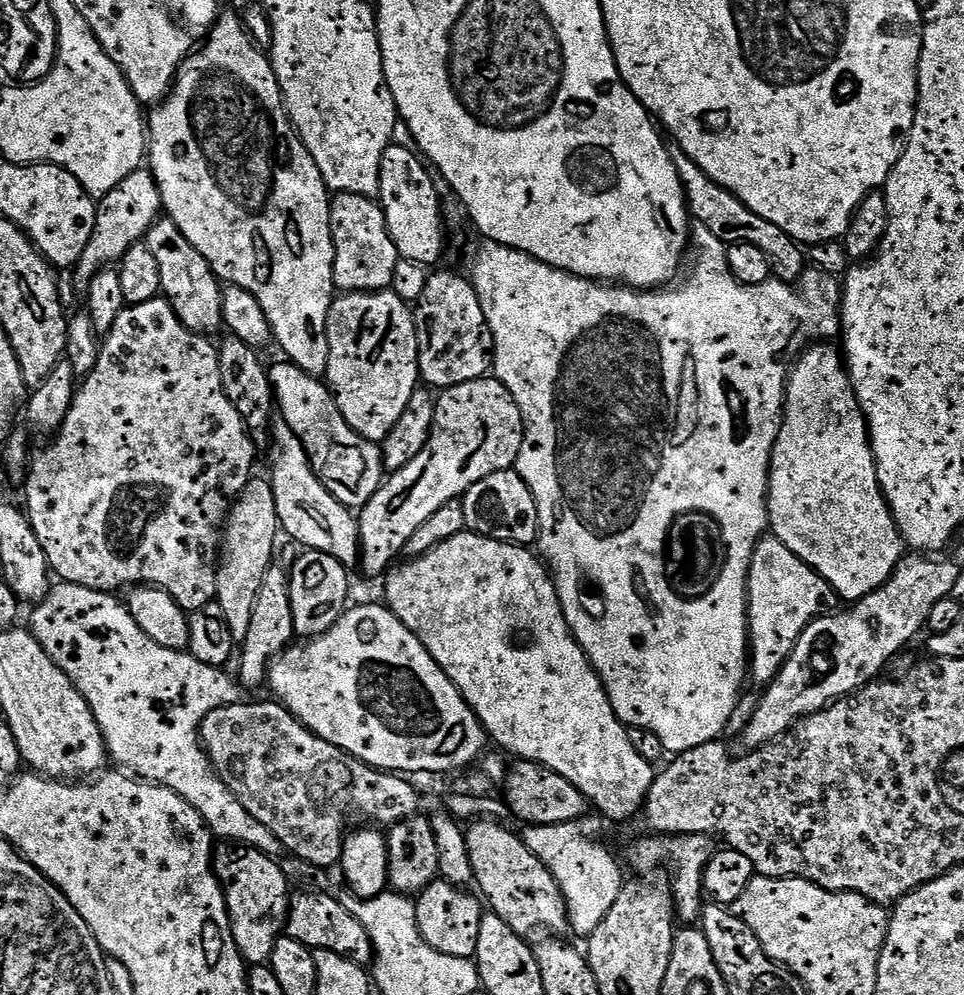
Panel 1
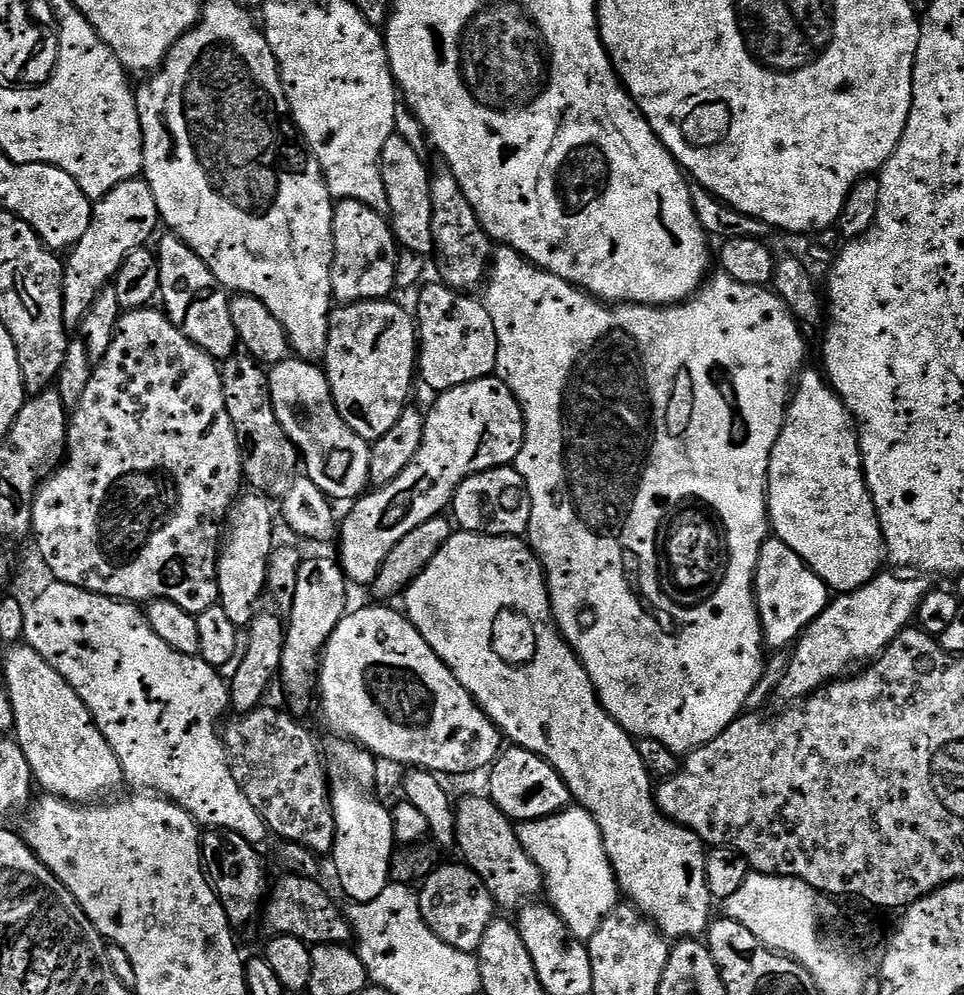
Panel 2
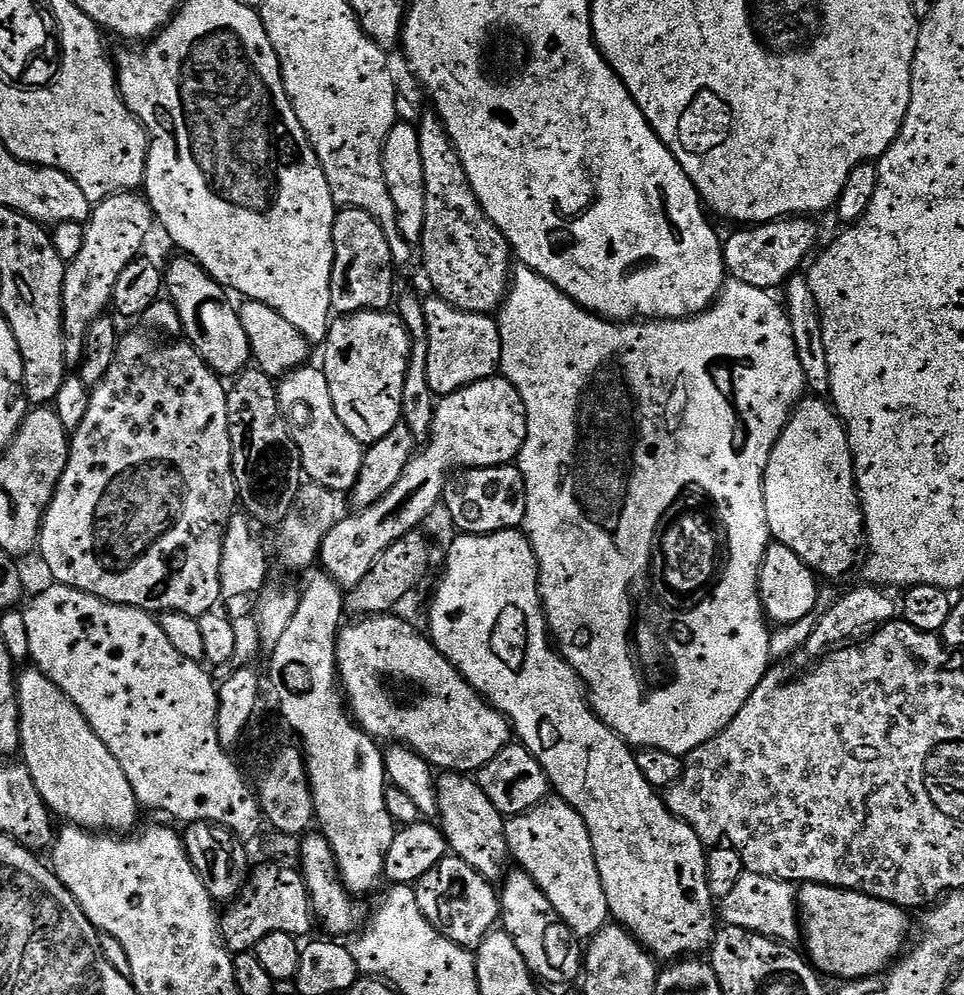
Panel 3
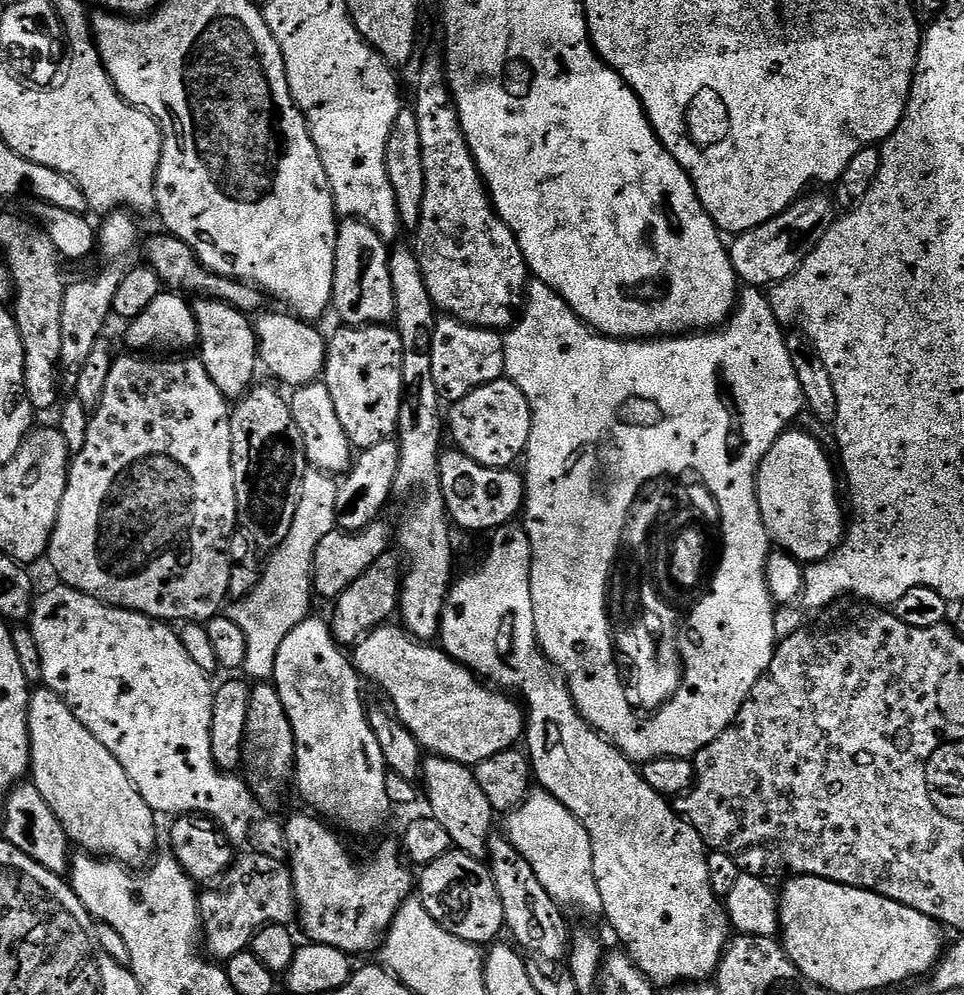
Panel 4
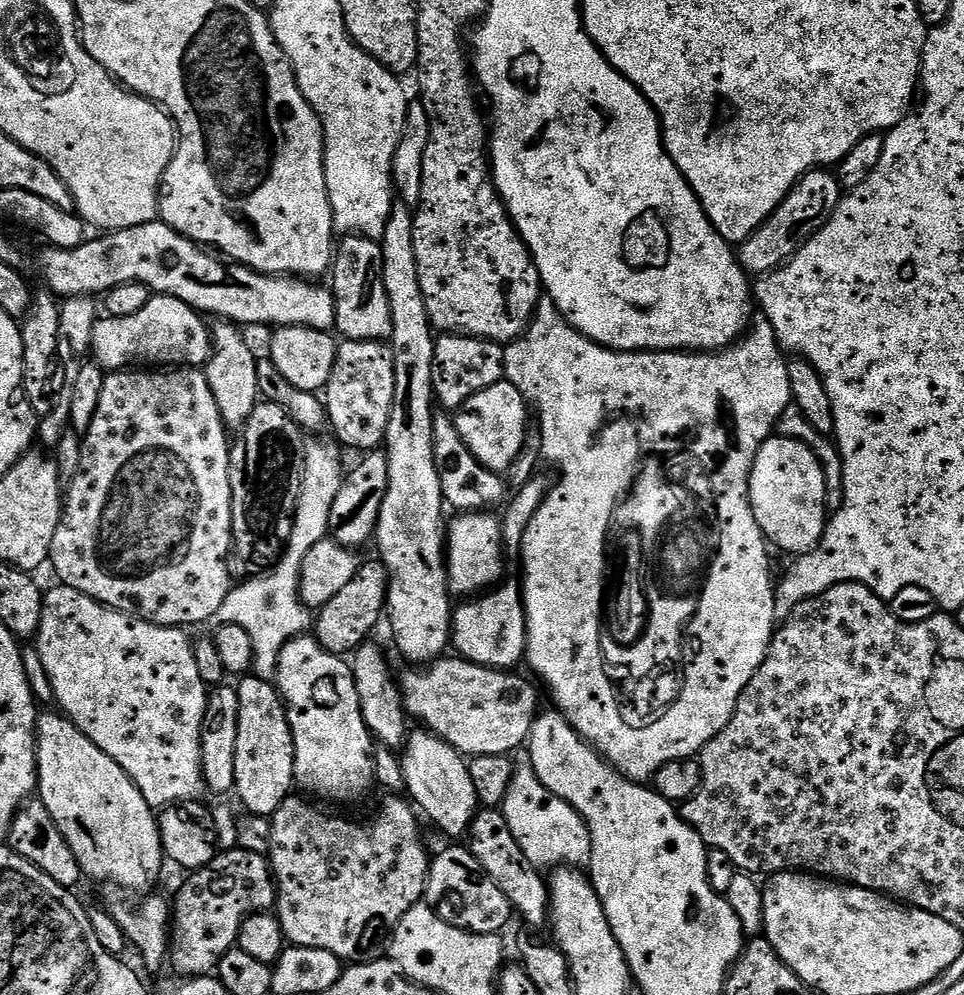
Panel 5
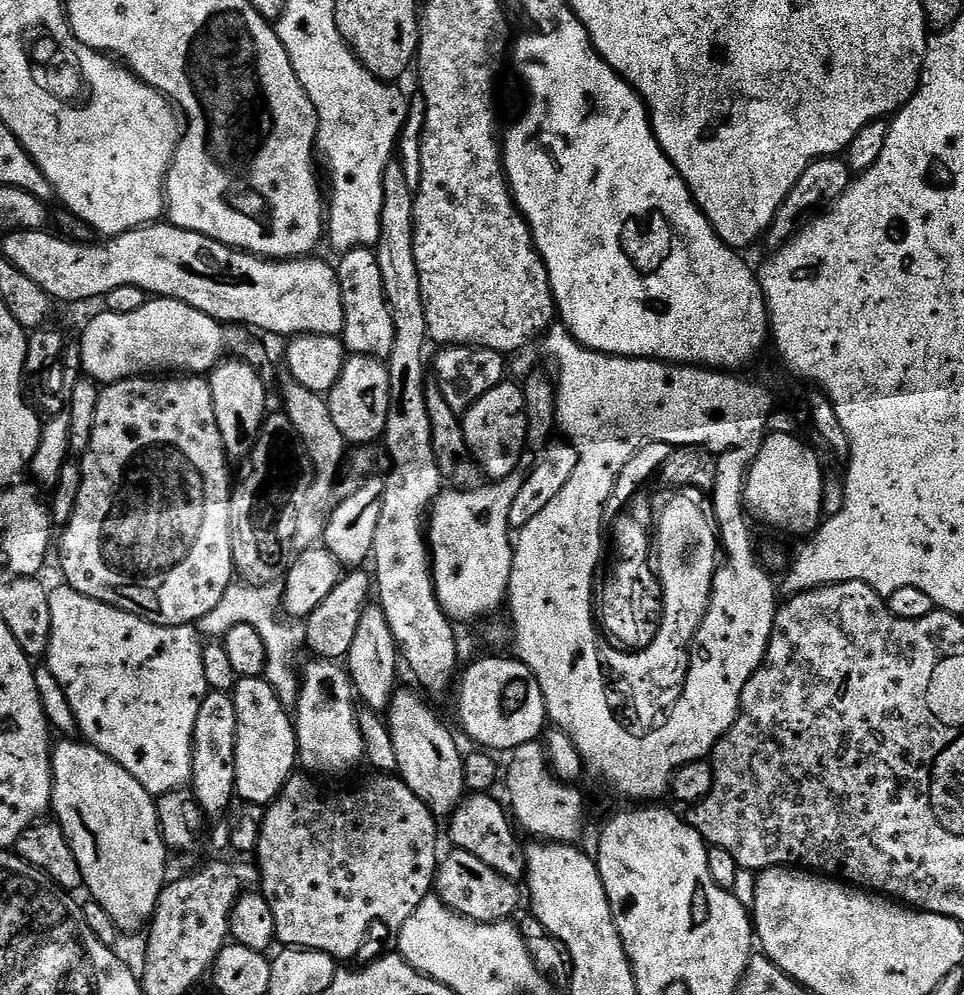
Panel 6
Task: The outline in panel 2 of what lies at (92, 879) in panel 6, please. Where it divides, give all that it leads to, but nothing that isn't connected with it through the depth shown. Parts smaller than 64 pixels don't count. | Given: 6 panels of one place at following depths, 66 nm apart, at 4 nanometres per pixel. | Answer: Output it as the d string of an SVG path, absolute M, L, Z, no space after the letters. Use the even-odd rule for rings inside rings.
M16 646L11 650L13 652L4 660L2 679L4 679L8 687L8 697L10 698L10 706L14 714L14 739L17 744L22 746L22 754L26 754L26 762L30 762L33 781L39 787L41 784L44 787L43 791L47 795L56 796L59 800L70 800L74 804L90 804L112 794L107 794L107 792L112 792L119 784L123 785L125 783L124 771L114 754L114 750L110 746L110 742L106 742L102 730L98 730L98 726L94 722L94 718L90 714L86 702L82 702L82 698L78 698L78 694L74 694L74 686L70 686L70 682L66 682L66 678L62 678L62 674L58 674L58 670L54 670L54 666L50 666L50 662L46 662L46 658L42 658L42 654L38 654L33 648L27 646Z

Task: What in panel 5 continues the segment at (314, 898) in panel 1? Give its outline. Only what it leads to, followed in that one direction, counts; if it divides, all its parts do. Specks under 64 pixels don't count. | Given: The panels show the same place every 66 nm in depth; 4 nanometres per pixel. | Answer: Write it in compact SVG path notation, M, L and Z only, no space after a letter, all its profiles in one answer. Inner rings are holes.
M232 846L229 852L217 851L216 857L204 868L195 869L192 876L180 888L174 900L174 927L170 932L170 968L181 977L207 976L219 969L222 958L237 947L242 922L250 916L267 913L276 907L276 880L272 877L272 865L265 853L251 852Z

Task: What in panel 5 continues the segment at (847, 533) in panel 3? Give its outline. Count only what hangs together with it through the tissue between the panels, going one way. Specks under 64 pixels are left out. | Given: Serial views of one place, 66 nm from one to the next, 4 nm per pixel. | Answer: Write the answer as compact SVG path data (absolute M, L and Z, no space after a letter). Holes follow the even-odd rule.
M773 434L758 450L754 458L754 466L750 470L748 483L748 501L754 510L754 522L762 530L765 540L769 545L781 548L791 554L813 552L824 536L824 528L830 519L828 504L828 480L824 477L824 468L820 460L800 440L791 440L788 436Z

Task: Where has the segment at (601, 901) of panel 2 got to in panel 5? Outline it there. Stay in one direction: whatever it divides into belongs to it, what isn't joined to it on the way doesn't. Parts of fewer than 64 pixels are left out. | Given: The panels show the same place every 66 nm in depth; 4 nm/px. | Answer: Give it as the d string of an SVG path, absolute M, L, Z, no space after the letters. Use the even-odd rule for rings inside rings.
M526 754L515 757L512 778L502 805L506 826L514 834L514 842L522 846L522 854L541 870L551 870L557 866L587 865L592 853L592 834L584 825L583 818L558 794L546 790L542 778ZM520 756L520 757L519 757Z

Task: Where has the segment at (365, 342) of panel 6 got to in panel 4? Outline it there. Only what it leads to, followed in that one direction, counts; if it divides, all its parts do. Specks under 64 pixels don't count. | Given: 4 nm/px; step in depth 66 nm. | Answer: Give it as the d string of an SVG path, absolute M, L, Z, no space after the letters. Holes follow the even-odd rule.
M345 219L336 229L334 286L331 307L348 326L391 325L396 319L394 286L390 282L389 245L366 222Z

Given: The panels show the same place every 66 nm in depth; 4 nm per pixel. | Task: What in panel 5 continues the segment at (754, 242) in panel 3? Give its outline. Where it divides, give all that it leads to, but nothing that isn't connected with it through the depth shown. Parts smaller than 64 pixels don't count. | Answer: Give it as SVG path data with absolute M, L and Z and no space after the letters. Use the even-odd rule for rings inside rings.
M823 167L812 169L792 187L790 194L786 194L786 198L776 207L774 214L770 214L770 218L766 218L766 222L762 222L762 226L758 226L758 230L754 230L754 234L750 234L750 238L746 238L744 243L739 245L740 265L744 267L745 272L756 278L775 272L777 268L787 264L788 259L813 234L822 230L822 226L826 226L826 222L840 205L841 199L839 175Z

